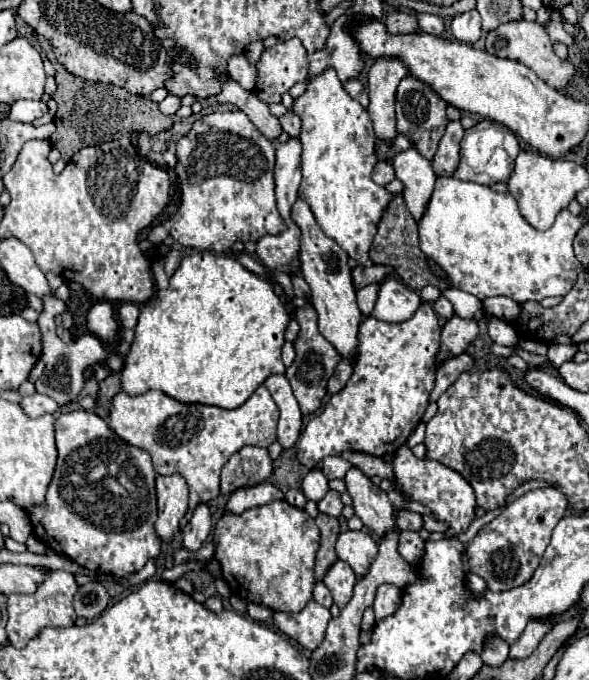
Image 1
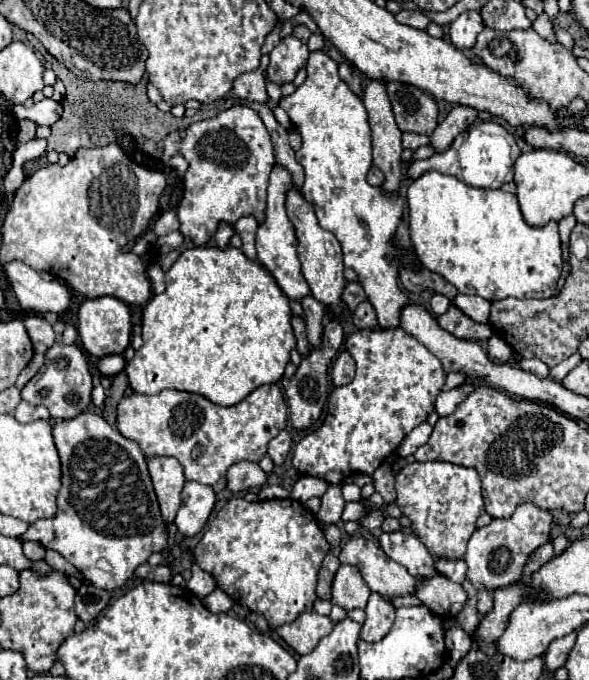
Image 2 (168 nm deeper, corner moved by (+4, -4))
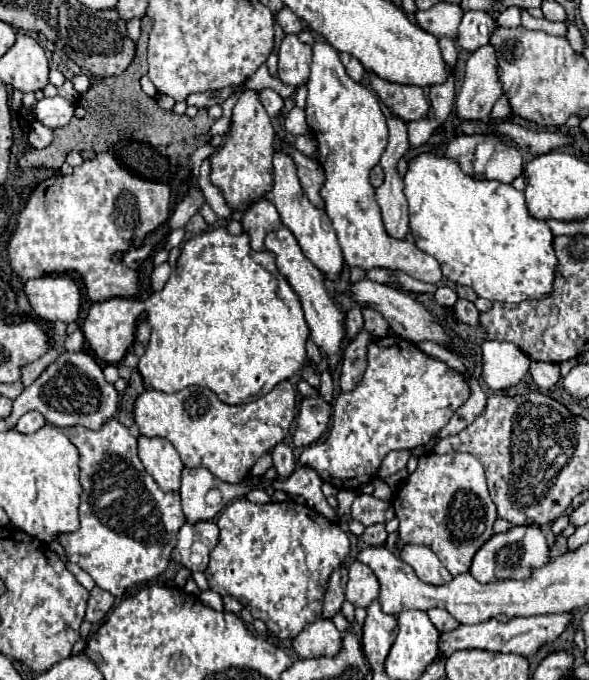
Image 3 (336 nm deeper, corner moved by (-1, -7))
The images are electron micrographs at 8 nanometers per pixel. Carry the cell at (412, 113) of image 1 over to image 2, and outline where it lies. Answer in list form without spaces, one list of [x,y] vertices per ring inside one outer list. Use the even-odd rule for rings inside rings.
[[[399,81],[387,83],[387,93],[393,105],[395,121],[401,131],[431,135],[437,127],[437,103],[417,87],[403,87]]]

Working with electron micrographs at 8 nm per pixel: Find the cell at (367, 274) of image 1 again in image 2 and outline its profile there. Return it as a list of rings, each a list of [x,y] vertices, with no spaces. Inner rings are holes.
[[[349,281],[341,297],[343,297],[343,301],[347,303],[347,307],[349,307],[351,311],[355,311],[355,307],[357,307],[361,301],[367,299],[367,295],[365,295],[365,291],[363,291],[363,287],[361,287],[359,281]]]

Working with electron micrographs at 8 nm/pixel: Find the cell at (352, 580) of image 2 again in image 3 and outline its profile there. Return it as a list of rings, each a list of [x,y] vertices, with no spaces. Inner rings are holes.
[[[352,562],[348,568],[348,584],[346,584],[346,600],[350,600],[354,606],[366,608],[372,600],[378,598],[378,578],[374,572],[362,564],[362,562]]]

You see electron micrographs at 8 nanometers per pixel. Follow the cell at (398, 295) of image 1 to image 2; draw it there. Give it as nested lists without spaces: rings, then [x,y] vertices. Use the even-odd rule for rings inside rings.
[[[315,51],[307,61],[305,83],[299,85],[293,95],[283,97],[279,105],[285,109],[293,127],[299,131],[303,139],[301,149],[295,153],[297,163],[301,163],[305,171],[305,183],[301,187],[301,195],[305,197],[305,201],[309,201],[315,207],[319,225],[331,231],[341,243],[345,267],[351,267],[357,273],[359,283],[363,285],[367,299],[371,301],[377,313],[379,327],[397,327],[397,315],[401,315],[401,307],[405,307],[405,303],[411,303],[409,297],[403,291],[399,291],[397,265],[393,265],[397,251],[391,245],[391,237],[403,215],[405,199],[399,197],[397,193],[375,189],[365,179],[371,167],[371,129],[367,123],[367,111],[363,107],[363,101],[339,79],[337,63],[325,51]]]

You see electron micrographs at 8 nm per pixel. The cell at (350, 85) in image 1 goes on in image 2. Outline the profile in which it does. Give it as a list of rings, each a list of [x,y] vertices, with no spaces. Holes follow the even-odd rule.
[[[339,65],[339,77],[347,83],[347,87],[357,95],[357,97],[361,97],[363,95],[363,89],[361,89],[361,79],[359,79],[359,75],[349,67],[349,65]]]

